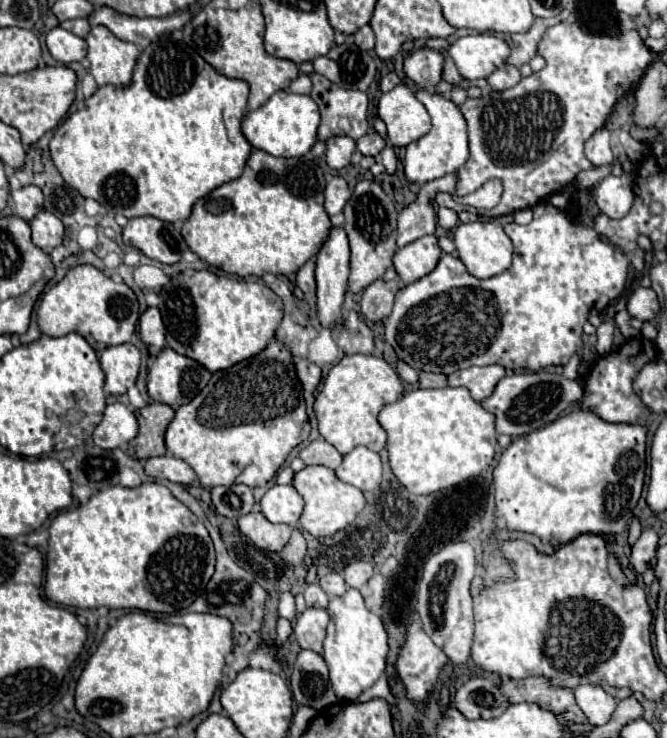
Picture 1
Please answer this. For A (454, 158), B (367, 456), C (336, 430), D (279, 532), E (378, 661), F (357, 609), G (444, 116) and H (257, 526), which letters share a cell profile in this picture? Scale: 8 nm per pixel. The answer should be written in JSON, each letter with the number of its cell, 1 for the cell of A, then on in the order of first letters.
{"A":1,"B":2,"C":3,"D":4,"E":5,"F":5,"G":1,"H":4}

